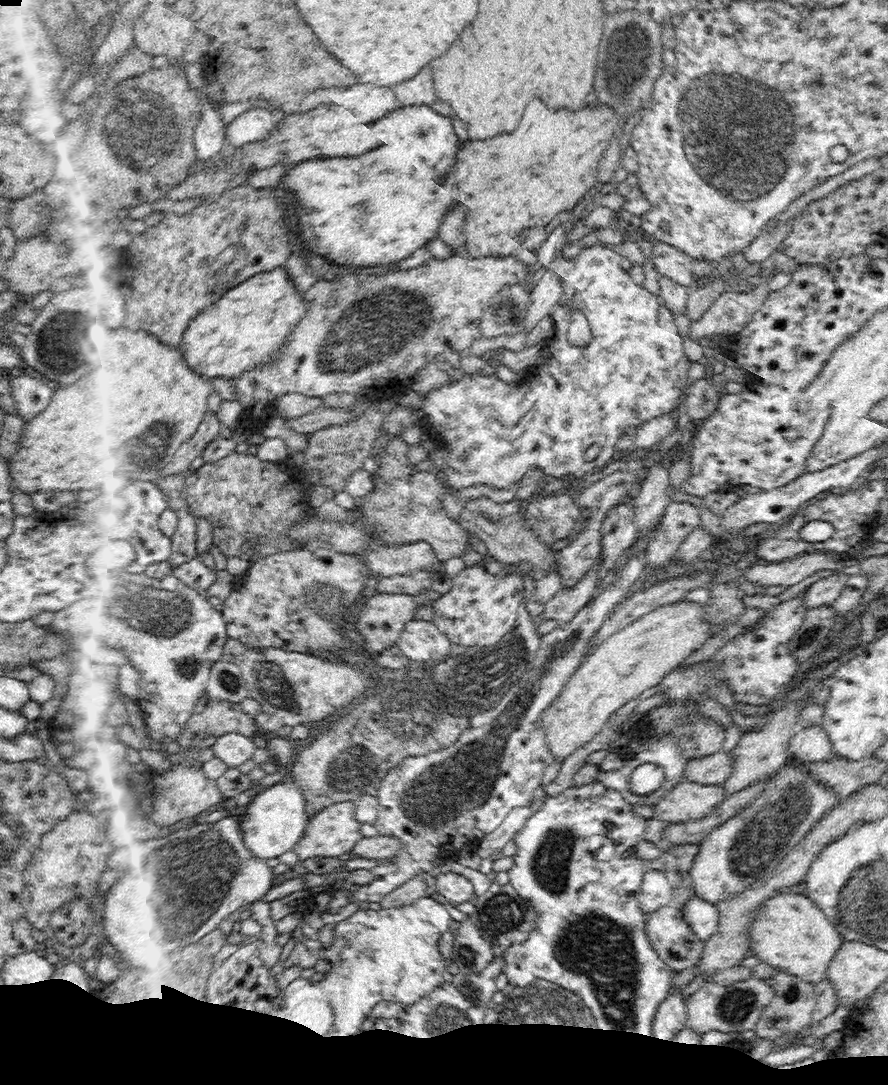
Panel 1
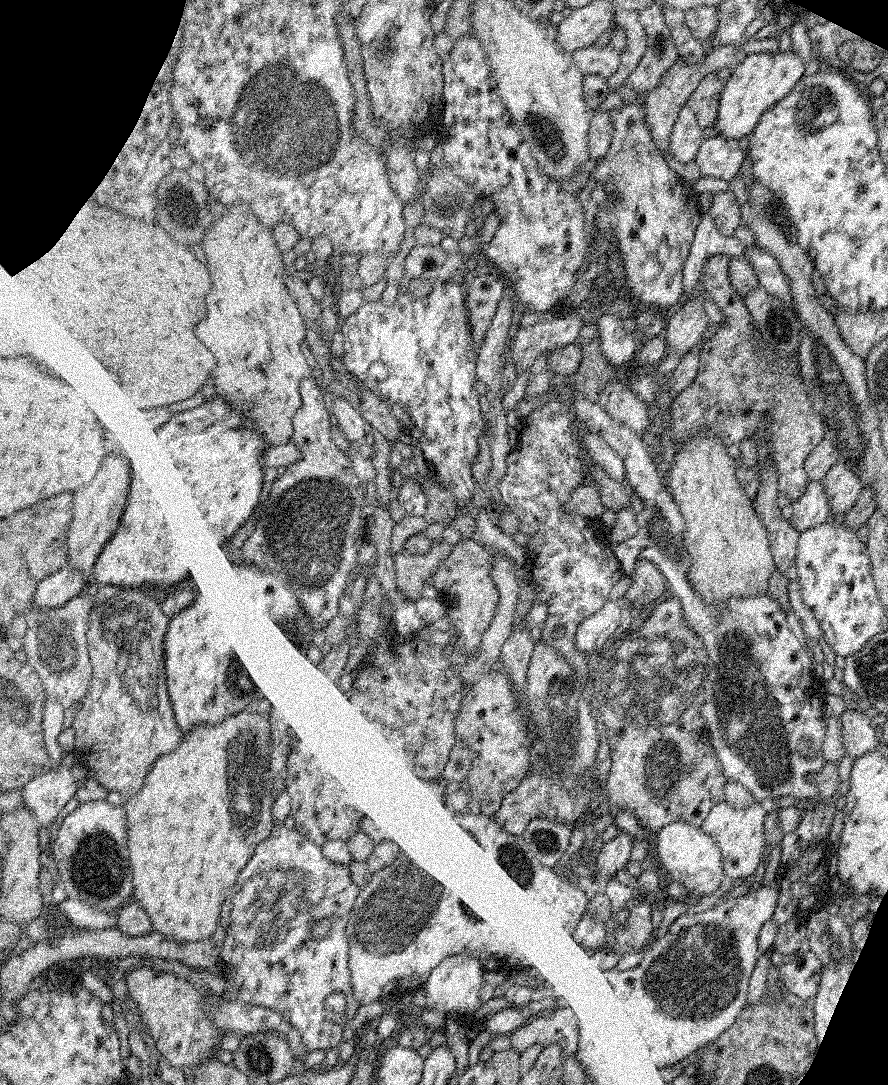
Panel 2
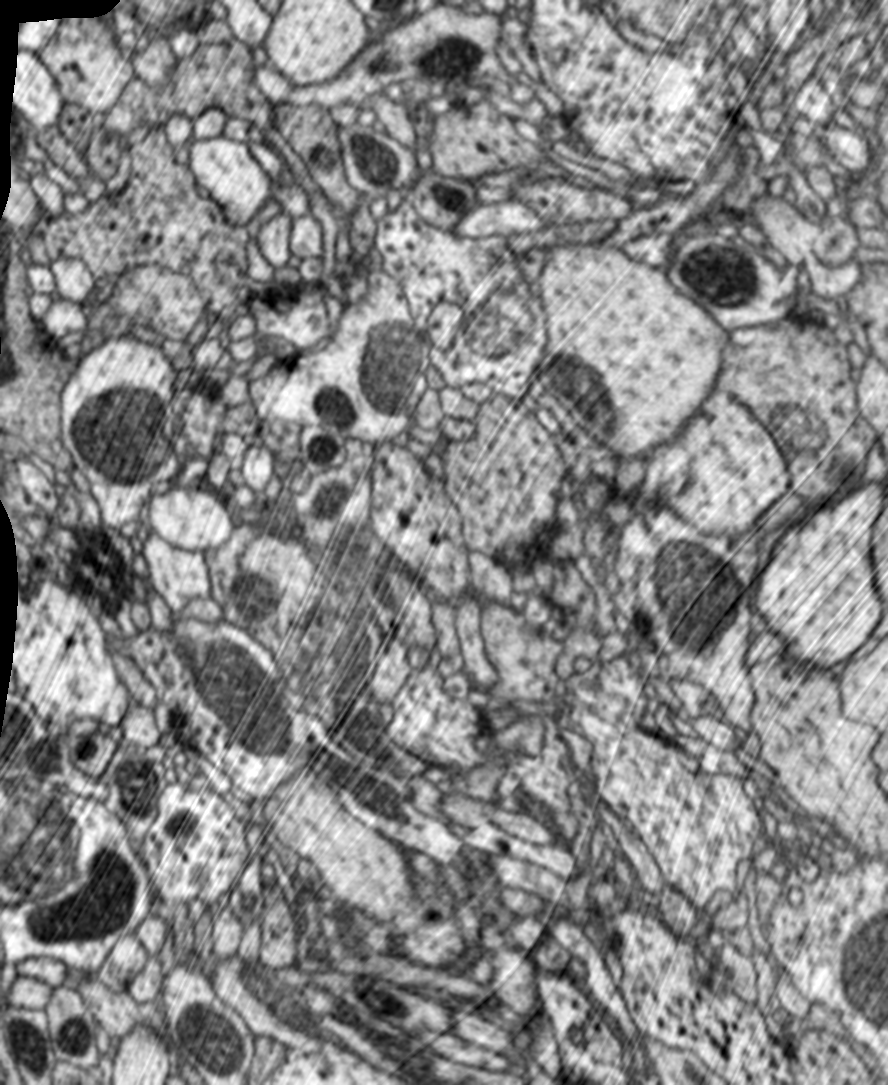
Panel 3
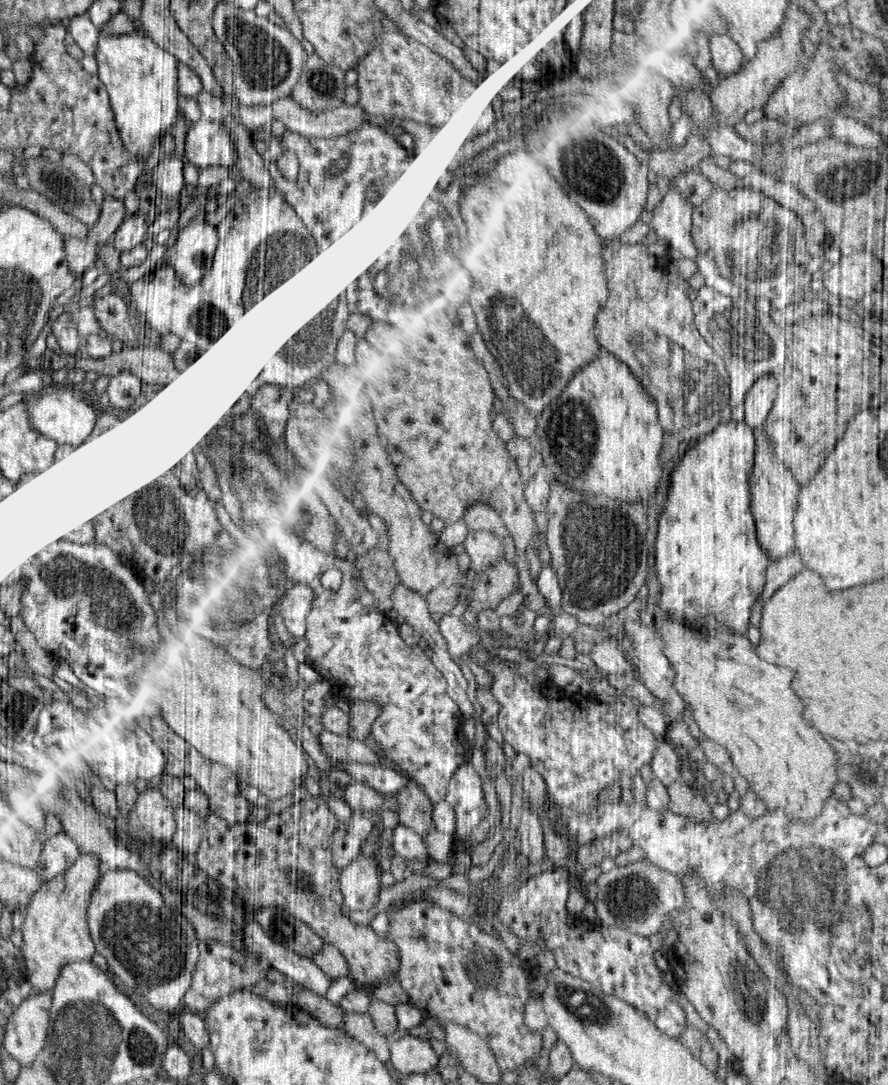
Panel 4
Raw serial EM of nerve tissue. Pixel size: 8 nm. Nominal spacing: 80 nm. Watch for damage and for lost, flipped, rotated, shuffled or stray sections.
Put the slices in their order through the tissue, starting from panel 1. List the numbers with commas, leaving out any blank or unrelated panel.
1, 3, 2, 4

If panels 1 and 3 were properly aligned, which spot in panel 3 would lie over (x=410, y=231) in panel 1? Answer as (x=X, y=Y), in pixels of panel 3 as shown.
(x=785, y=599)

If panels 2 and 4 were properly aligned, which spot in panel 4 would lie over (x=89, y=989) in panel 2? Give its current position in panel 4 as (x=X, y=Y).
(x=527, y=82)

